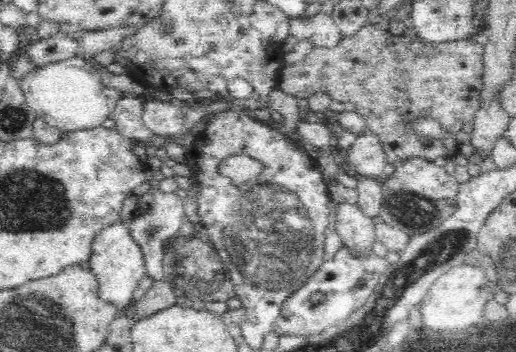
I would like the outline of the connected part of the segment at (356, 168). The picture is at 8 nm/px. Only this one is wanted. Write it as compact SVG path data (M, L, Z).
M362 131L347 152L350 176L360 178L376 178L383 174L384 167L389 164L380 139L371 131Z

